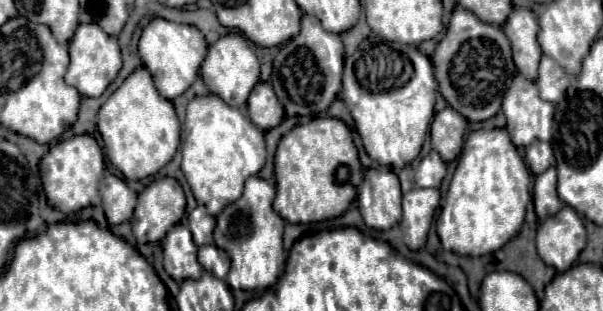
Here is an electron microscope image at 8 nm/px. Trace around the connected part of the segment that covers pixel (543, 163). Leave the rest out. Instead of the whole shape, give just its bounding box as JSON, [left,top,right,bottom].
[525,141,555,175]

